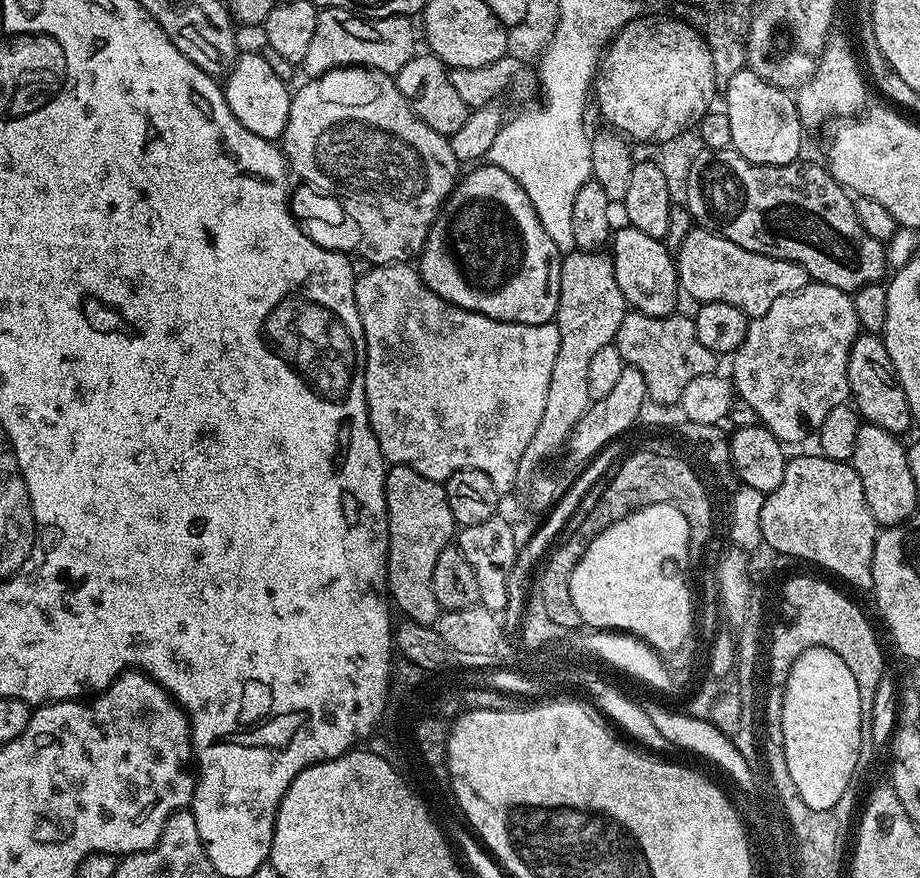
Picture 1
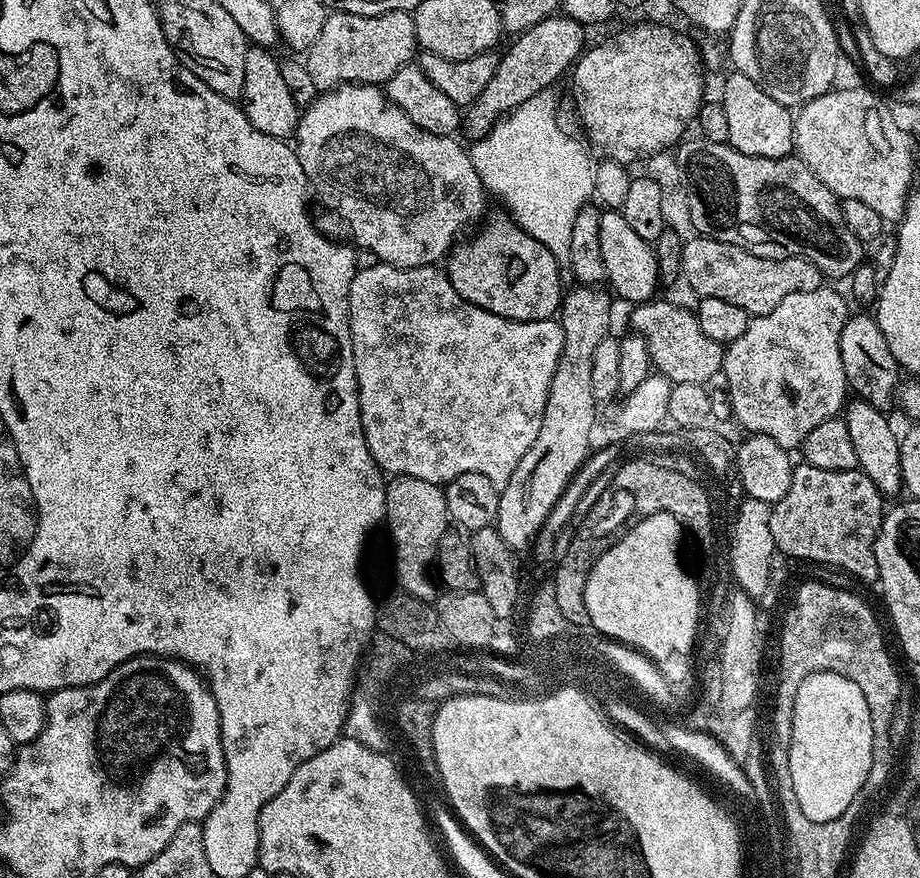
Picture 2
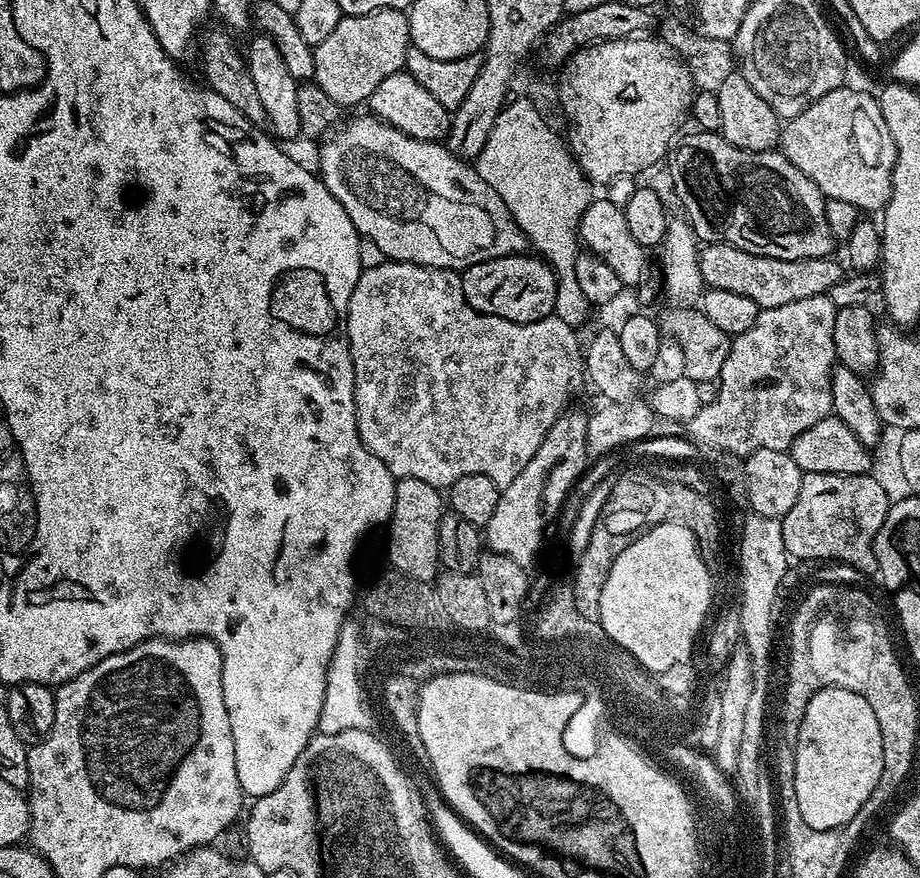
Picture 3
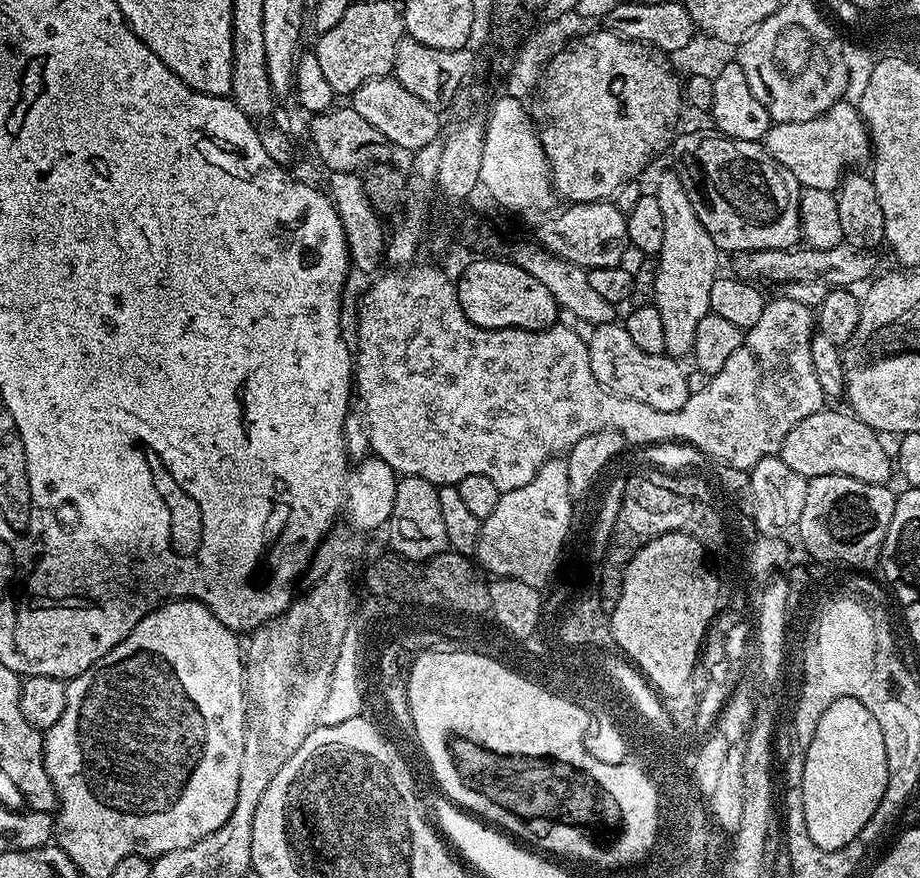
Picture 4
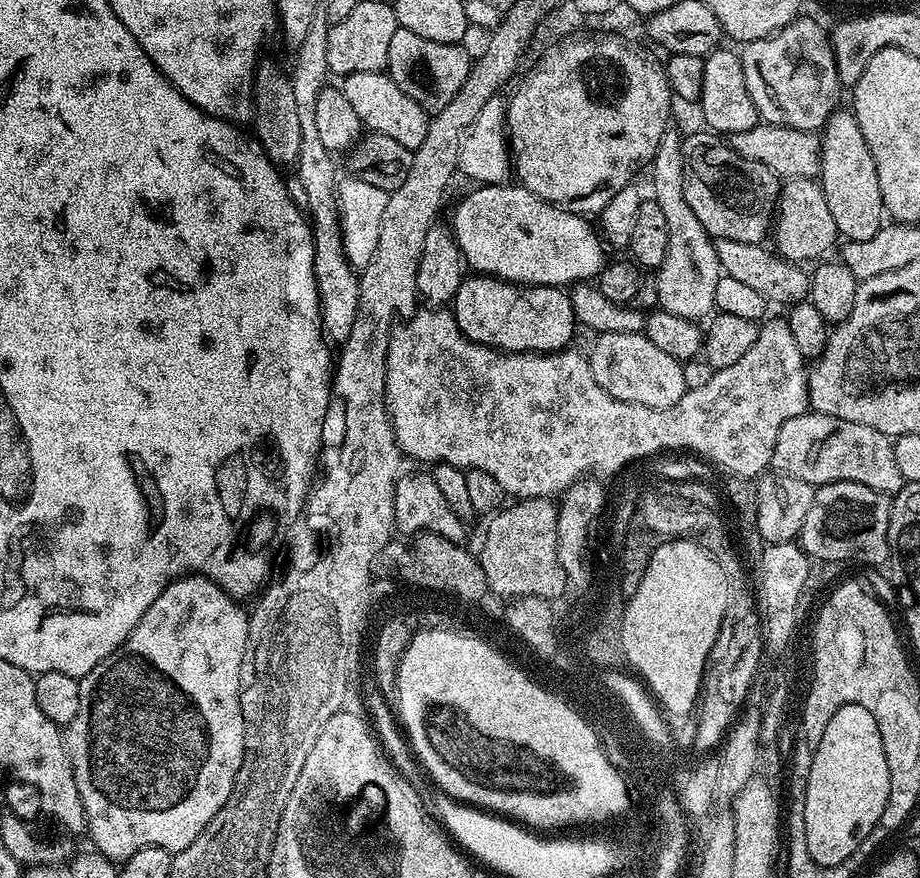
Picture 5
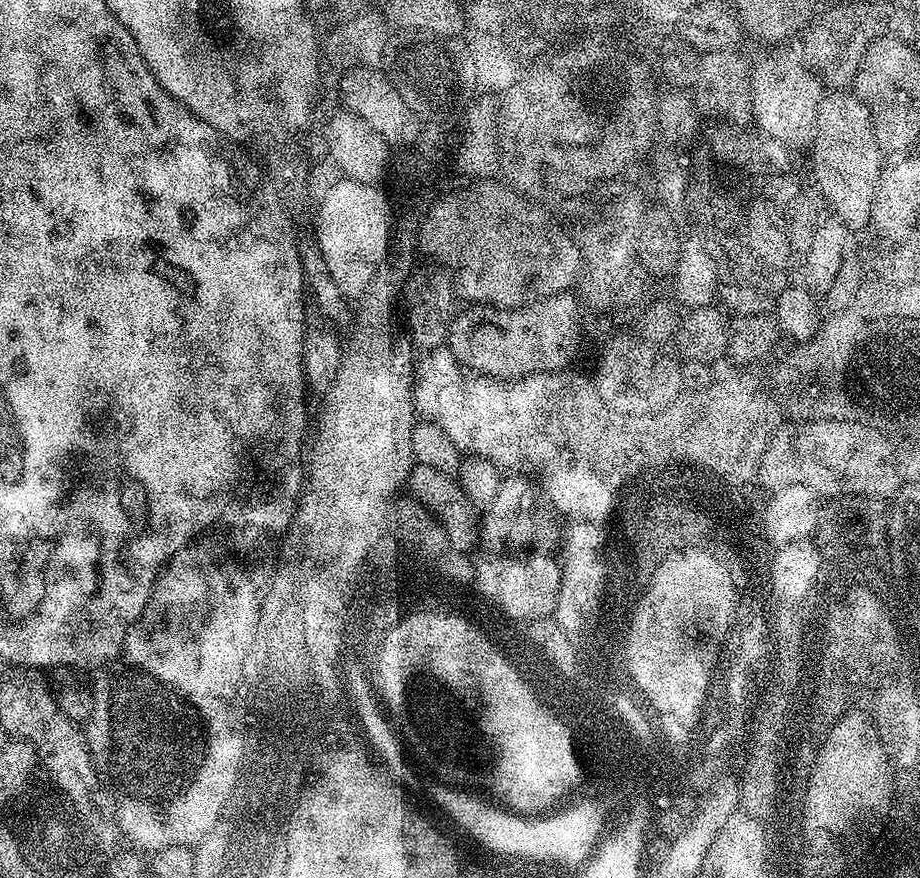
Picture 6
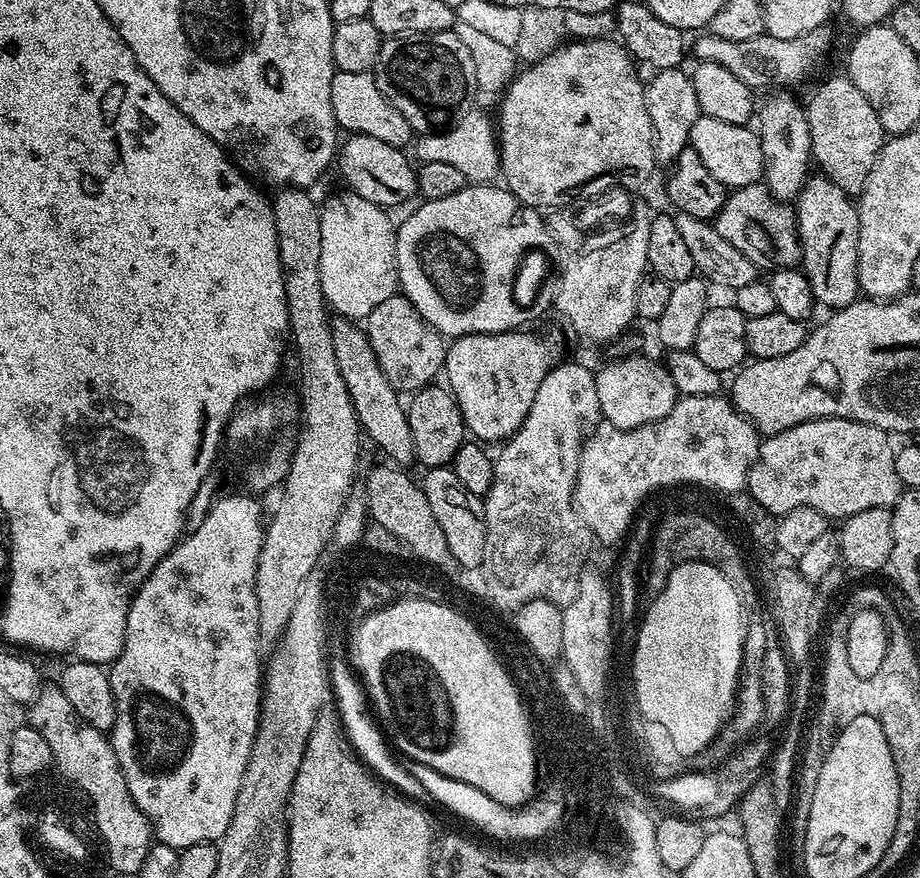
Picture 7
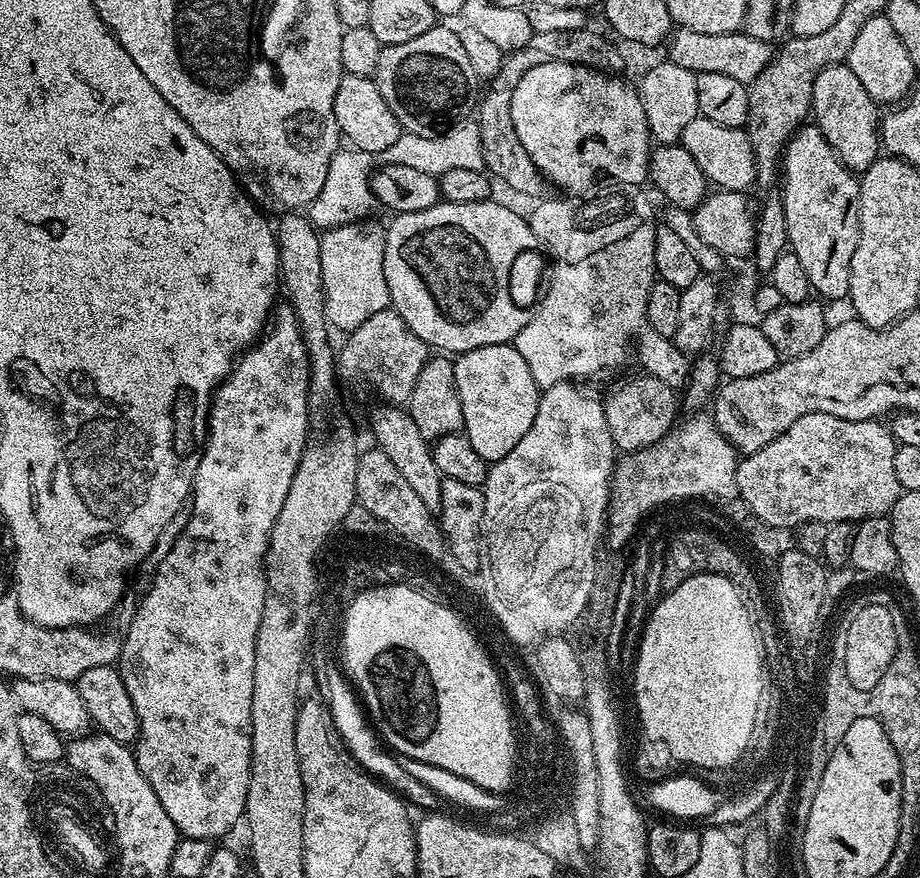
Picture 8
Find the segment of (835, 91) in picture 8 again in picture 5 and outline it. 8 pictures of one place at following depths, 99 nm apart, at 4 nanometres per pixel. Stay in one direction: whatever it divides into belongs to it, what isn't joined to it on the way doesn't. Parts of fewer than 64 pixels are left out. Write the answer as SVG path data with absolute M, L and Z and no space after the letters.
M851 111L833 112L822 129L818 183L826 194L826 203L830 206L830 215L834 217L836 231L845 241L866 242L866 238L874 238L874 234L878 234L878 230L884 227L886 213L882 186L878 186L878 170L874 166L874 154L870 154L870 146L866 146L866 138L862 138L862 126L858 126L856 117Z

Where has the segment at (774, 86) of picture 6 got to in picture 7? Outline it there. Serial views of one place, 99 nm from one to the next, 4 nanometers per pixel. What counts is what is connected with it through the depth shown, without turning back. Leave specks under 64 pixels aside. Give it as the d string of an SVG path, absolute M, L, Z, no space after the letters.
M772 96L764 105L759 105L760 149L764 159L762 183L768 193L776 200L795 201L804 188L804 181L809 179L808 164L813 163L812 143L808 129L808 113L792 96Z

